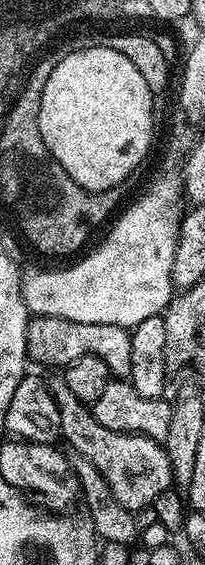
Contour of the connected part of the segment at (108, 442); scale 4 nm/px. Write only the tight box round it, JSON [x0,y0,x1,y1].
[48,378,173,513]

